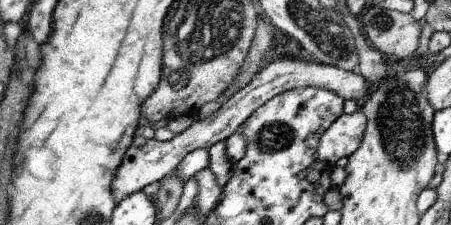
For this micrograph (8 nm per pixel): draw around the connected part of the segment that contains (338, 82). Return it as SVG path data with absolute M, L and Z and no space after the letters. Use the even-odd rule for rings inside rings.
M276 57L271 63L262 67L244 88L233 94L218 110L204 120L196 120L185 131L175 134L171 140L148 139L143 146L130 145L111 184L115 201L120 202L125 196L142 191L147 184L166 177L166 174L170 174L172 170L176 169L188 152L192 152L196 148L209 149L216 142L226 140L237 131L256 107L274 98L277 94L298 87L326 89L340 95L344 100L355 100L356 102L364 99L368 92L366 79L360 73L325 65L316 59L296 60L291 57Z

